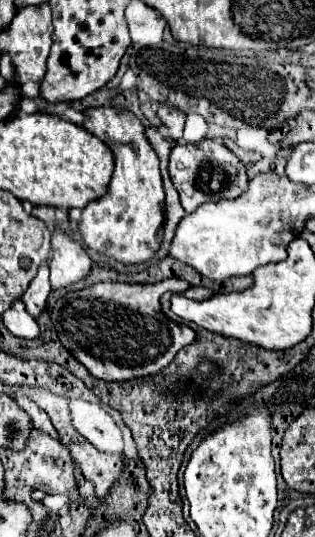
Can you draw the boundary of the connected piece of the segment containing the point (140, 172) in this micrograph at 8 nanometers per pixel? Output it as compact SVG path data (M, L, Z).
M102 106L86 110L86 116L90 120L84 128L98 136L114 152L116 166L108 194L90 202L82 210L82 240L86 246L122 264L148 262L160 248L158 232L164 224L164 210L160 206L160 202L164 202L164 190L158 170L158 156L148 144L140 120L132 112L120 106Z

